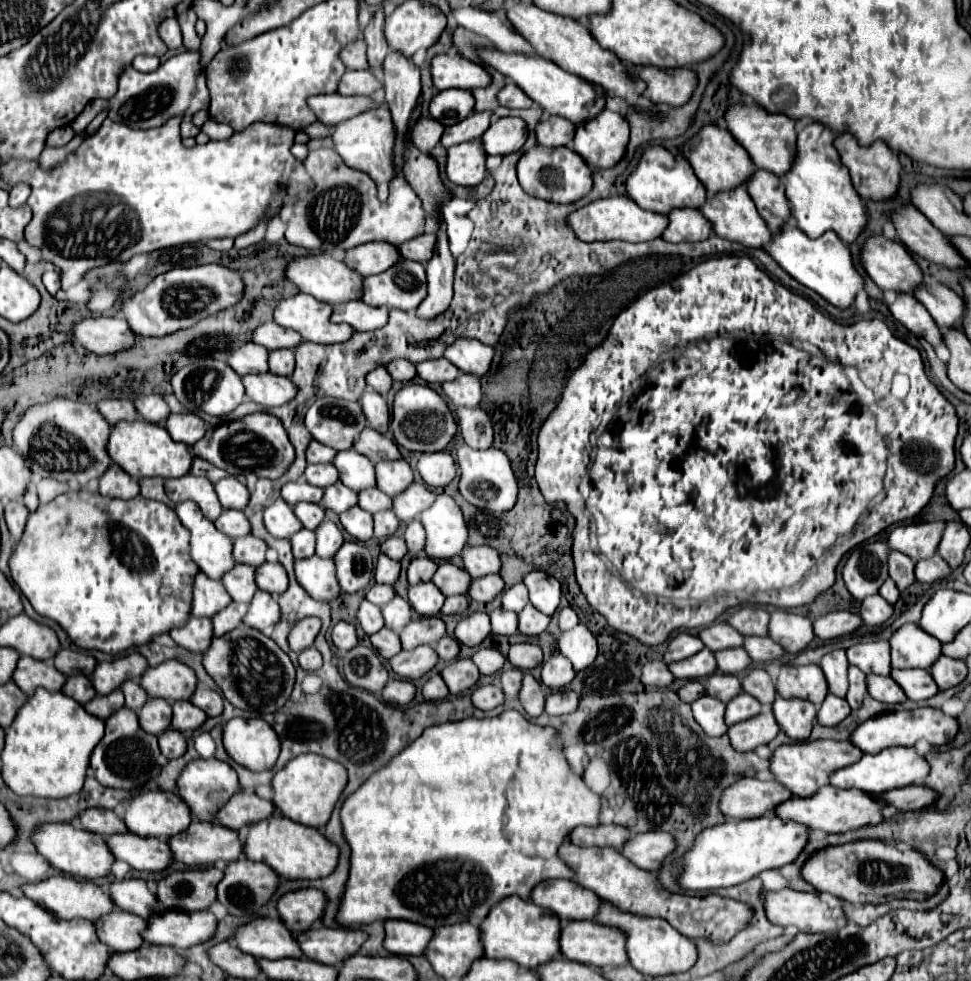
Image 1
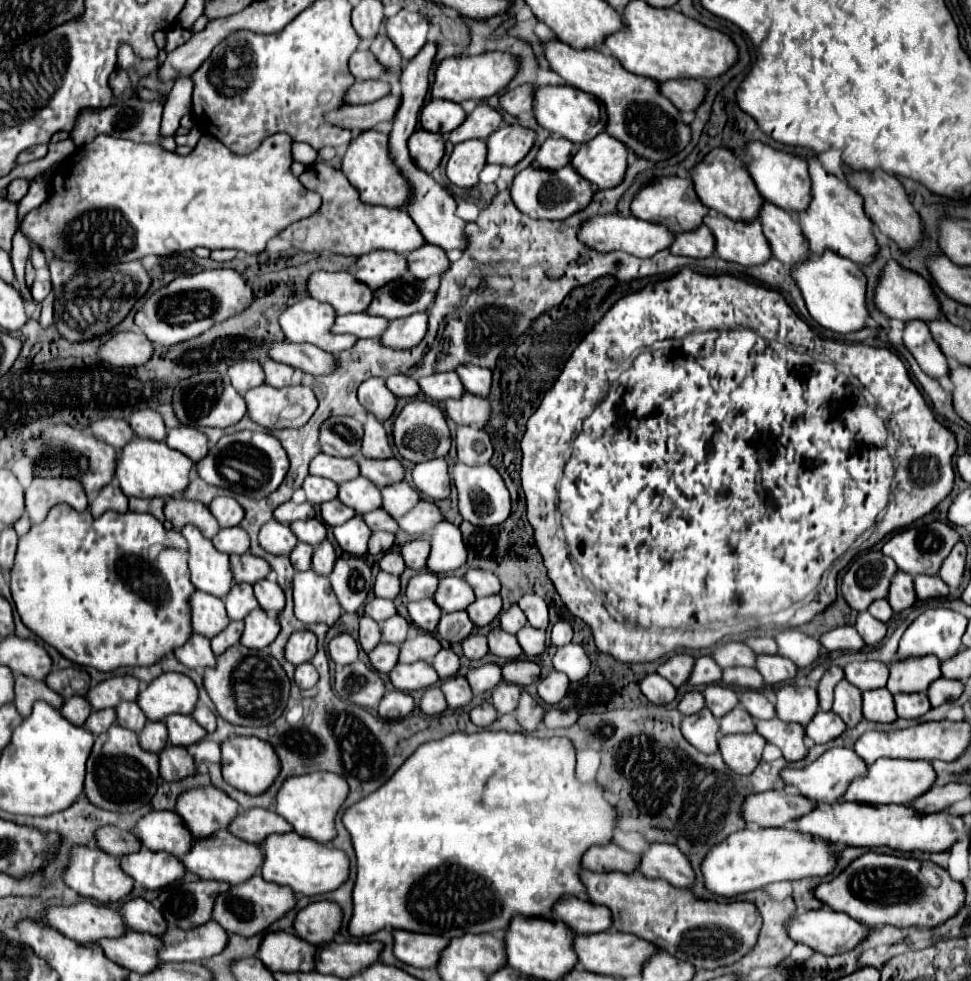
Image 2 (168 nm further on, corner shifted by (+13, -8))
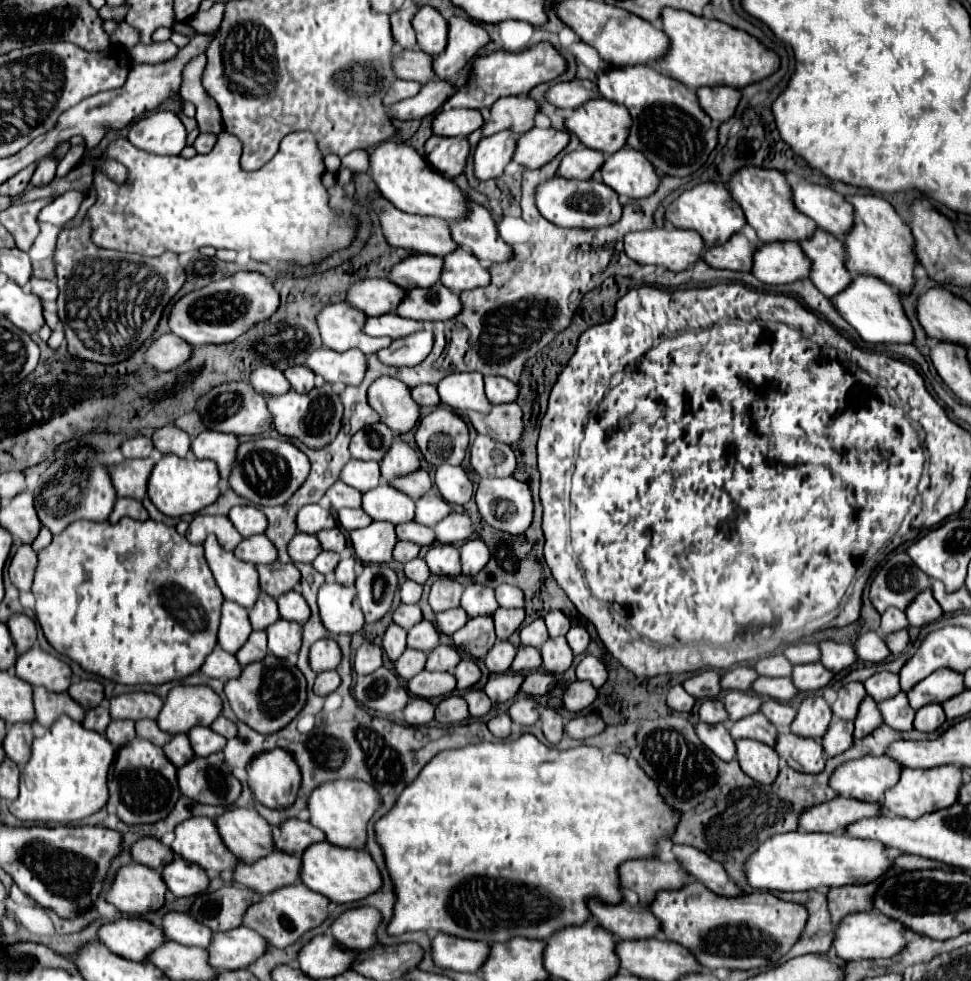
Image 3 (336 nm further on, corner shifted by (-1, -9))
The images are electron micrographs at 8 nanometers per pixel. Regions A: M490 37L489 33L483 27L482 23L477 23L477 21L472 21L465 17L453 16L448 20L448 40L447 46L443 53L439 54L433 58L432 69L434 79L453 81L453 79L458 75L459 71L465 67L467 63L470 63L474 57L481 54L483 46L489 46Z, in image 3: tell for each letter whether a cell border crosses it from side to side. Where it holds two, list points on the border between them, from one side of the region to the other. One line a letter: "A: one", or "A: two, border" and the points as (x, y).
A: one

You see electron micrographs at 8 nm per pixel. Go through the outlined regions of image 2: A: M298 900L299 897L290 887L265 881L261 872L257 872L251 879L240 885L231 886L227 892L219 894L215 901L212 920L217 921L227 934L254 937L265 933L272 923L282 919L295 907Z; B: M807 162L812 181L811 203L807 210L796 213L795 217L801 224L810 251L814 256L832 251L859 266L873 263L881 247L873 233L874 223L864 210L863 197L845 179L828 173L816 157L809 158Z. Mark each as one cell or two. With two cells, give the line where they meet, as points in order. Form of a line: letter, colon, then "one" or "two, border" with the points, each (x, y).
A: one
B: one

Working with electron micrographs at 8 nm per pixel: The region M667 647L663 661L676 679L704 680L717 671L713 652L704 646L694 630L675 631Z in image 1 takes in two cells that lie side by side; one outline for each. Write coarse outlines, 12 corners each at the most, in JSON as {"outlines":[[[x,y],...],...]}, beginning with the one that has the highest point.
{"outlines":[[[680,629],[671,635],[663,661],[692,657],[704,647],[696,631]],[[704,646],[688,659],[668,663],[676,679],[704,680],[717,671]]]}

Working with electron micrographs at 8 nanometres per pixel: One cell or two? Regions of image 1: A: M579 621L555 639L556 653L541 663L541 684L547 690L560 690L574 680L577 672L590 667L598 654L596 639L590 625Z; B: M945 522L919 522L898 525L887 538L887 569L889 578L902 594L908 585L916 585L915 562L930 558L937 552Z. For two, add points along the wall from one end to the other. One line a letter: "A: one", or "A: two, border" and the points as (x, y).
A: two, border (556, 651), (558, 650), (569, 660), (576, 672)
B: two, border (889, 549), (899, 550), (915, 561)

